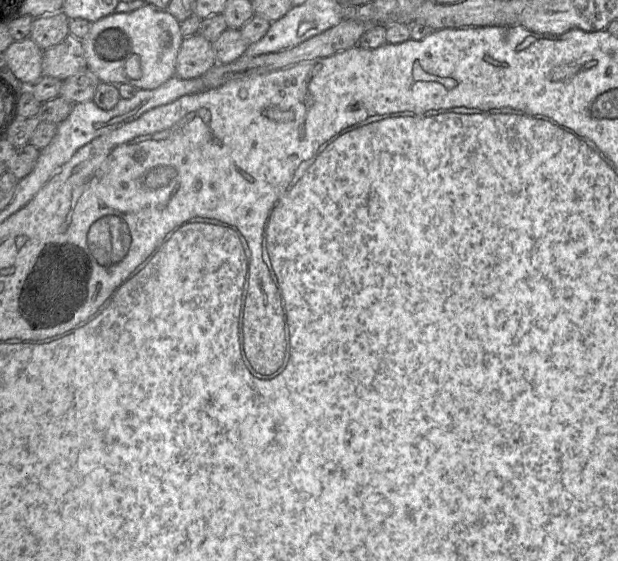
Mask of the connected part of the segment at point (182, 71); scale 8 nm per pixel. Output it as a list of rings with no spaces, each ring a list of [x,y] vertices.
[[[200,33],[184,38],[176,61],[175,77],[200,78],[213,68],[217,60],[212,43]]]

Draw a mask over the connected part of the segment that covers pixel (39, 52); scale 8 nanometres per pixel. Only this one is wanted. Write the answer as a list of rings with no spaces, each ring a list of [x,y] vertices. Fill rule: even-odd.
[[[31,39],[13,41],[4,52],[6,65],[26,87],[43,77],[43,50]]]

